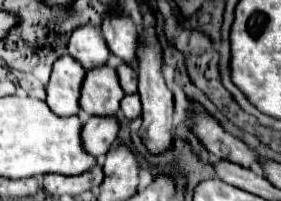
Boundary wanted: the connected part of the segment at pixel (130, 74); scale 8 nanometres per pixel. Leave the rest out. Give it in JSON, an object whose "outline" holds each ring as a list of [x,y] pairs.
{"outline":[[[120,63],[118,69],[116,69],[118,77],[120,77],[120,85],[124,89],[124,93],[132,95],[132,93],[138,93],[138,73],[132,65],[126,65],[126,63]]]}

